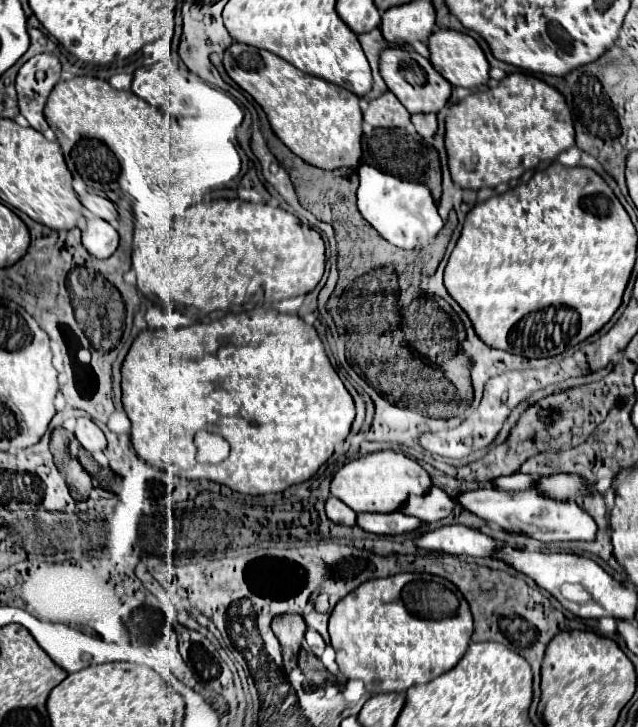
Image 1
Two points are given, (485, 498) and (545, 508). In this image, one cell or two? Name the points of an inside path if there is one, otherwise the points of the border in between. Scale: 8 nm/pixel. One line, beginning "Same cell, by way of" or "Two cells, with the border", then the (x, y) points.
Same cell, by way of (515, 506)

